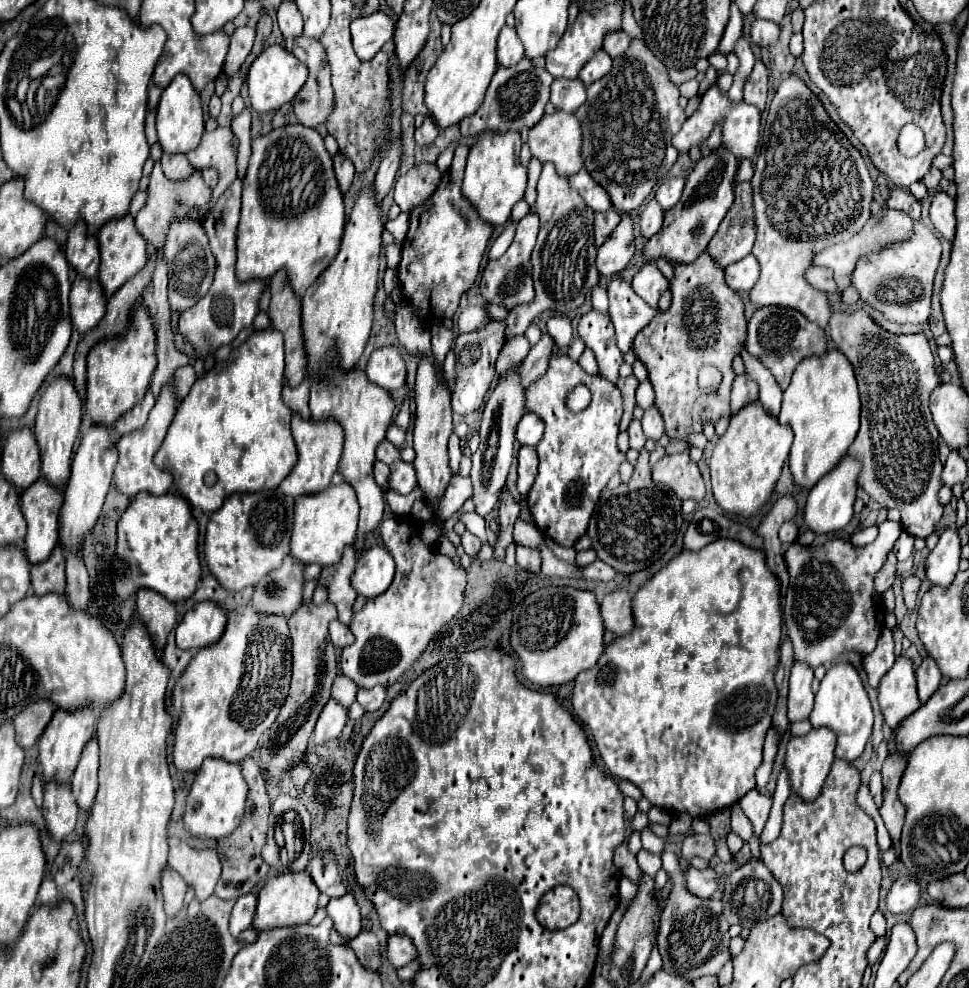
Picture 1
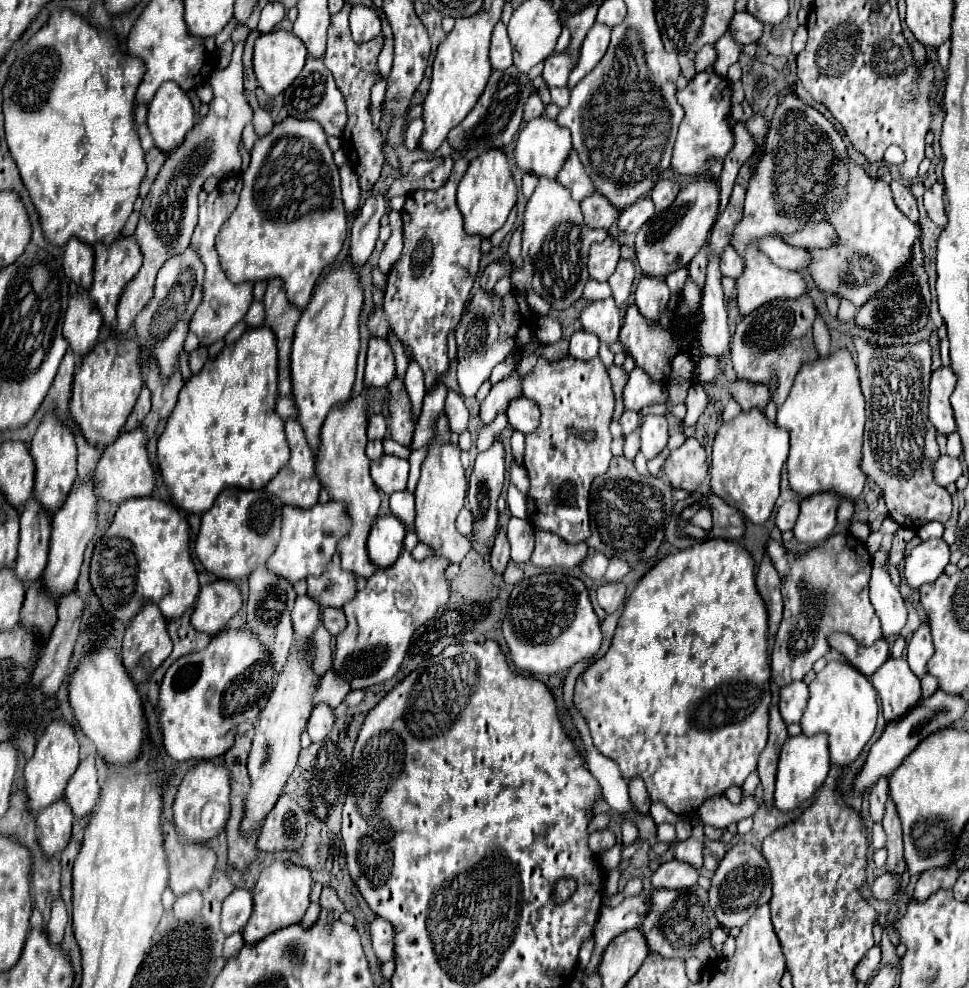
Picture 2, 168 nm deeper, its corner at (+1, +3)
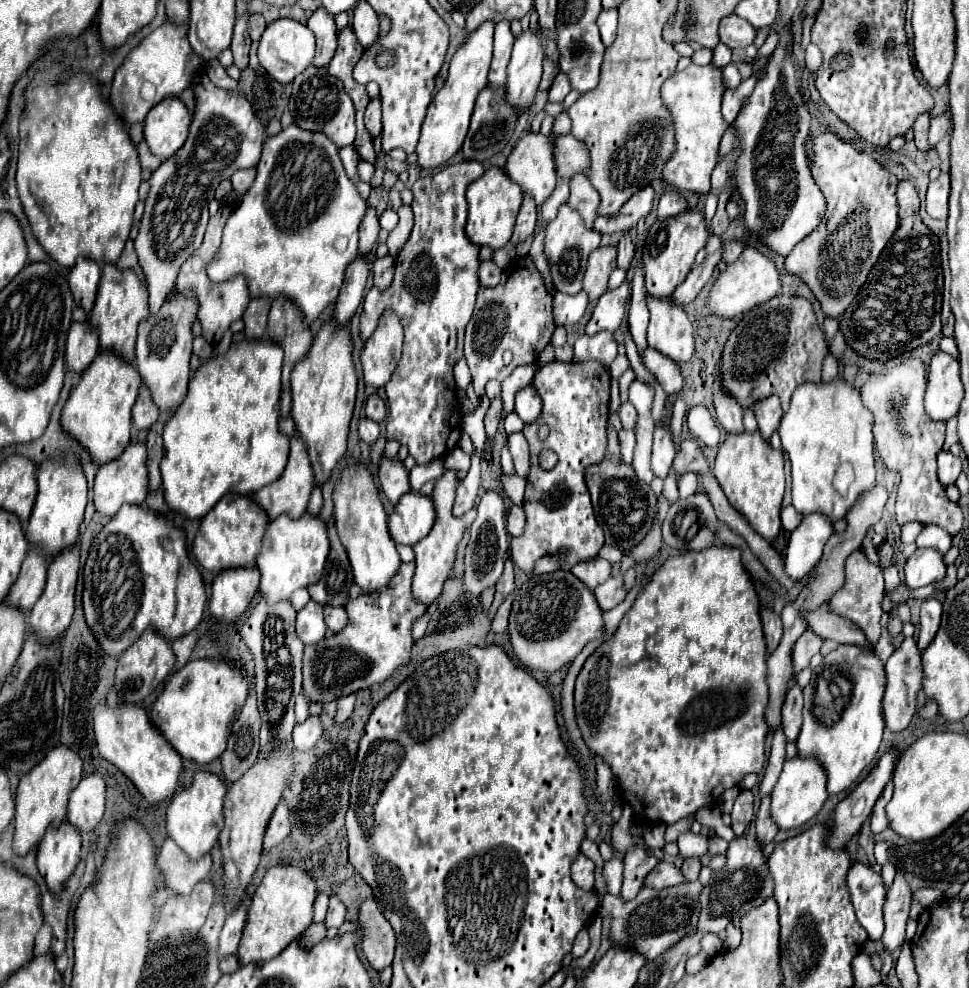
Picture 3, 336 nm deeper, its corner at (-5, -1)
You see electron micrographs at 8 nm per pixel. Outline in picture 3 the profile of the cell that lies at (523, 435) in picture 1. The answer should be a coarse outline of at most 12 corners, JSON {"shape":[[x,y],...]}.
{"shape":[[528,385],[516,393],[516,413],[526,425],[540,417],[542,401]]}

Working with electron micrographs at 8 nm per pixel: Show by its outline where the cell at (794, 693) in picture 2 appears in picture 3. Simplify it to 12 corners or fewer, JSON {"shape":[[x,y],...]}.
{"shape":[[794,687],[782,707],[788,741],[802,725],[802,687]]}

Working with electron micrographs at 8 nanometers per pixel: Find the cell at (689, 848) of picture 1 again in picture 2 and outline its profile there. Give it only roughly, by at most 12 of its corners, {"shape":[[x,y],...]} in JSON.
{"shape":[[702,827],[674,847],[674,859],[702,867]]}

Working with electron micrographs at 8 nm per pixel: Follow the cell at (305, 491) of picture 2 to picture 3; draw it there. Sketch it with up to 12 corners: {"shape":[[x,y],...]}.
{"shape":[[290,437],[282,477],[254,497],[276,519],[302,517],[314,483],[308,447]]}

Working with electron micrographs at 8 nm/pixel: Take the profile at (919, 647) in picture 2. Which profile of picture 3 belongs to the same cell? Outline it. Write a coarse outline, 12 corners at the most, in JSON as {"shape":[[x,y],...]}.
{"shape":[[922,603],[918,651],[928,649],[940,627],[942,603]]}

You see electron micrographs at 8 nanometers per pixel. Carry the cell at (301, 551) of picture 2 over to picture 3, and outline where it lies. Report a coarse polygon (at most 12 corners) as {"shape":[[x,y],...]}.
{"shape":[[276,517],[264,535],[262,595],[288,599],[320,581],[328,525]]}

